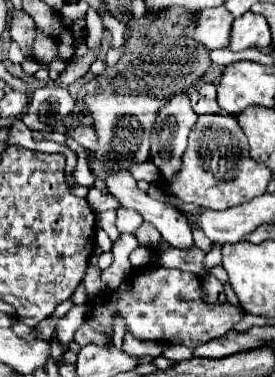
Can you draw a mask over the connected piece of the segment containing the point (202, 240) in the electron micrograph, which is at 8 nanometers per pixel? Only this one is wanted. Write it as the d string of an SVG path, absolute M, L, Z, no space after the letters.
M192 225L190 229L192 229L192 235L194 235L194 245L196 245L196 247L200 247L202 251L206 251L206 253L208 253L208 251L210 251L212 241L208 241L208 237L202 233L202 229L198 229L198 225L196 225L196 227Z

